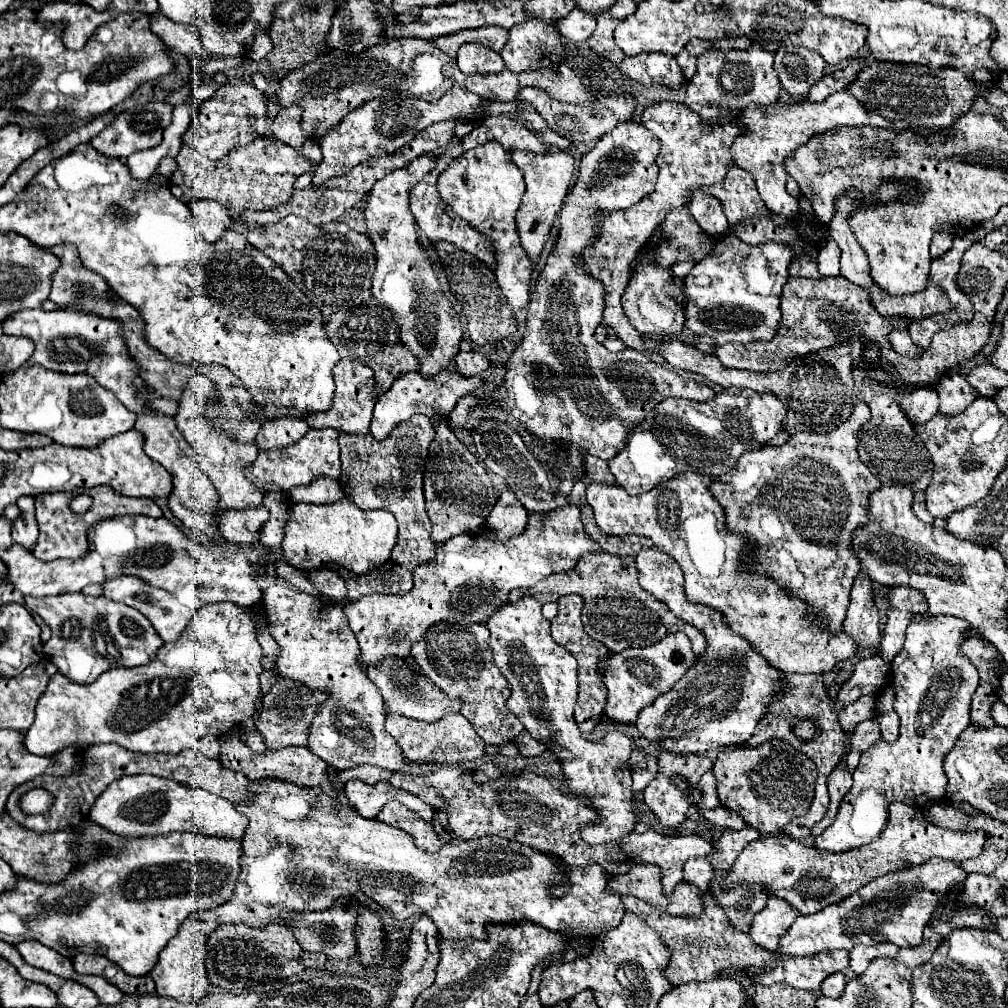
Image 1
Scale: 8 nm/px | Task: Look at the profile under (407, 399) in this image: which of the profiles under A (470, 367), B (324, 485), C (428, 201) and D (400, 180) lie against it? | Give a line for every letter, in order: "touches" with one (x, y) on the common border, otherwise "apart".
A: touches (463, 376)
B: apart
C: apart
D: touches (431, 376)

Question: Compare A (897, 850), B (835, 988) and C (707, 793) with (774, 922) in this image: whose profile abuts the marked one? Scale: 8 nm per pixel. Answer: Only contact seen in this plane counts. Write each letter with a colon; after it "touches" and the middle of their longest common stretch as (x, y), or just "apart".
A: touches (785, 903)
B: apart
C: apart

